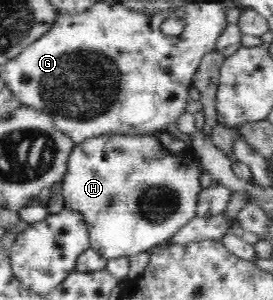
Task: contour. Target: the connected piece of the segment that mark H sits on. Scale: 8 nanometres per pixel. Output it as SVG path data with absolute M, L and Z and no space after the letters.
M156 133L153 134L106 134L102 137L96 137L93 140L88 140L82 145L76 145L74 153L70 155L68 162L68 171L65 175L65 180L62 182L62 195L65 199L65 209L72 213L78 213L83 216L86 221L86 226L89 229L90 245L94 252L102 256L102 259L109 262L118 258L128 258L138 253L152 251L154 248L172 243L173 235L176 235L182 227L188 225L194 217L198 217L198 202L201 196L202 186L201 177L202 164L200 160L194 157L194 163L188 163L184 159L180 159L180 154L172 155L168 152L165 145L156 138Z

